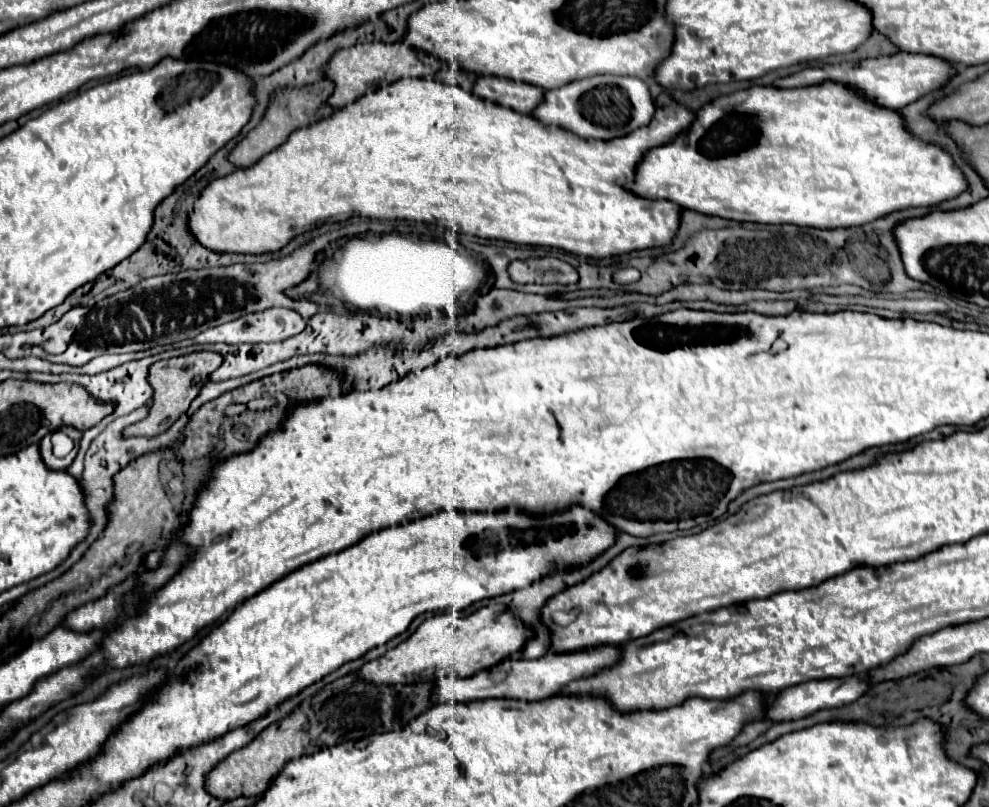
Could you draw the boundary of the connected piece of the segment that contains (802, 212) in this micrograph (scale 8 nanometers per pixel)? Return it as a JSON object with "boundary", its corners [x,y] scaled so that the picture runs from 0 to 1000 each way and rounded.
{"boundary":[[[833,102],[827,107],[817,107],[817,109],[801,109],[801,112],[791,112],[783,107],[760,107],[756,112],[748,112],[742,116],[726,119],[724,124],[716,126],[704,139],[702,151],[688,164],[684,171],[679,171],[675,178],[667,183],[657,183],[651,196],[643,206],[641,221],[635,226],[635,235],[641,238],[643,243],[653,243],[659,248],[677,248],[686,253],[688,258],[708,263],[712,268],[728,268],[734,273],[744,273],[744,275],[764,275],[764,278],[803,278],[803,280],[819,280],[819,283],[859,283],[859,280],[870,280],[878,278],[890,268],[896,268],[898,263],[910,260],[910,258],[920,258],[920,255],[946,255],[959,245],[967,245],[977,235],[977,221],[975,216],[963,203],[963,196],[942,181],[934,178],[926,169],[922,169],[910,146],[908,139],[890,134],[878,124],[872,124],[866,119],[859,109],[845,104],[845,102]]]}

